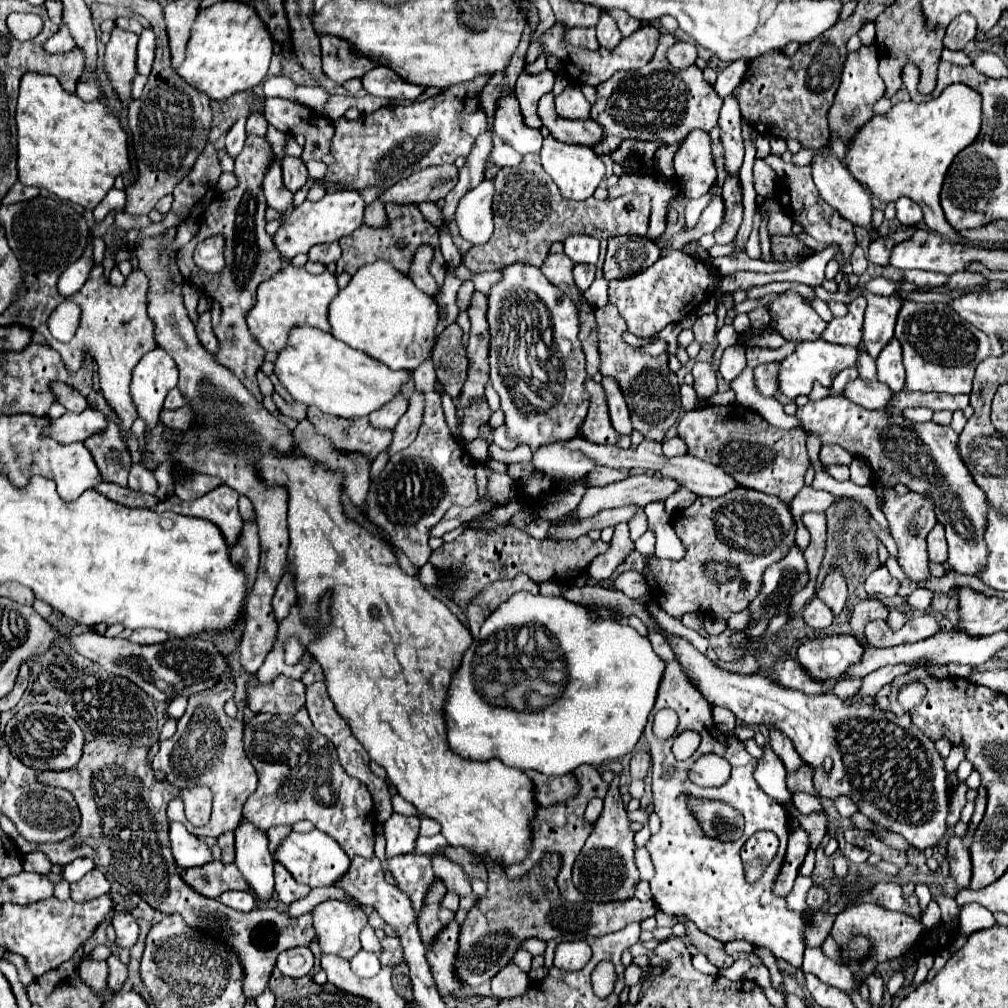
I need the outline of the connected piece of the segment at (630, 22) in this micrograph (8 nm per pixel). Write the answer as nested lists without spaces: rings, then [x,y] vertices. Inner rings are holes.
[[[623,10],[609,12],[609,16],[613,16],[613,18],[615,18],[615,22],[619,24],[619,30],[621,30],[621,34],[623,34],[623,36],[631,36],[631,32],[637,32],[637,30],[643,26],[643,22],[641,22],[641,20],[635,20],[633,16],[629,16],[629,14],[627,14],[627,12],[623,12]]]

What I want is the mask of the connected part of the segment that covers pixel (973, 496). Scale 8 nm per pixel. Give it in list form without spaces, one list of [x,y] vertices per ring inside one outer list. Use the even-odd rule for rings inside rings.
[[[827,396],[819,402],[807,402],[803,408],[797,408],[795,416],[803,430],[821,438],[821,444],[839,444],[855,458],[863,458],[871,464],[875,480],[873,488],[879,496],[880,509],[883,508],[883,492],[895,484],[905,484],[909,490],[919,494],[931,494],[935,500],[935,514],[939,514],[939,522],[947,532],[947,562],[951,570],[959,574],[979,572],[987,552],[983,544],[987,496],[965,468],[955,448],[957,434],[949,426],[935,422],[915,424],[903,416],[889,416],[887,410],[867,410],[843,396]]]

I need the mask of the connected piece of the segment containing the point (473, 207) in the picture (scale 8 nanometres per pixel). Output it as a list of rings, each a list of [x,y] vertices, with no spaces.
[[[483,180],[477,188],[469,190],[455,212],[455,222],[465,240],[485,244],[493,234],[493,180]]]

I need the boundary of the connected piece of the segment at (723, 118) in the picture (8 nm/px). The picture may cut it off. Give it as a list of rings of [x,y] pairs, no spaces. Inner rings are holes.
[[[729,94],[723,102],[721,116],[719,116],[719,130],[721,130],[721,144],[725,148],[725,168],[727,172],[739,172],[743,164],[745,144],[741,136],[739,102],[733,94]]]

